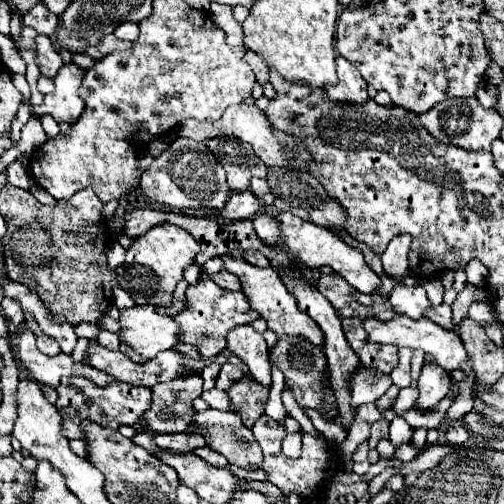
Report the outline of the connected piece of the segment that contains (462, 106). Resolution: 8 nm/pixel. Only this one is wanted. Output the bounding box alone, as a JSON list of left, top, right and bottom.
[419,97,503,151]

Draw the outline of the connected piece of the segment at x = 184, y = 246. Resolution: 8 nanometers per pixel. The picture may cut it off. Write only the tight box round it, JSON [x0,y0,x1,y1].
[115,223,199,307]

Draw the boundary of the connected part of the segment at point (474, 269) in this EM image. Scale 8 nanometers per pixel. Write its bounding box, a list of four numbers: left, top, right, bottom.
[465,259,487,285]

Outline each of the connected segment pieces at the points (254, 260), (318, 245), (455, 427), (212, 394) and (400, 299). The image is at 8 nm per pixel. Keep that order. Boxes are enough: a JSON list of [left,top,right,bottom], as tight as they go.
[[243,249,269,267],[279,213,381,295],[445,423,469,447],[201,389,235,411],[389,283,431,319]]

